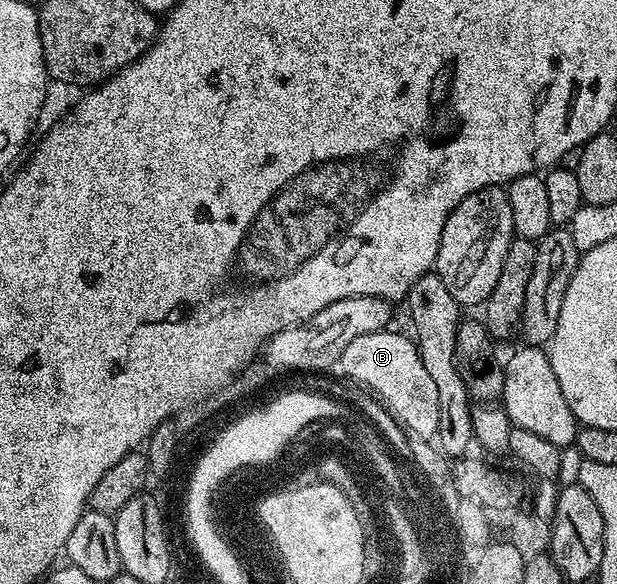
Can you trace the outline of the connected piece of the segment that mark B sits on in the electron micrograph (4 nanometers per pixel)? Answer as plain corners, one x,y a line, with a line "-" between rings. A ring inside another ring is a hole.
393,329
378,333
362,333
341,349
341,359
348,372
365,379
364,385
390,414
404,418
415,436
436,436
438,433
438,388
422,365
415,342

